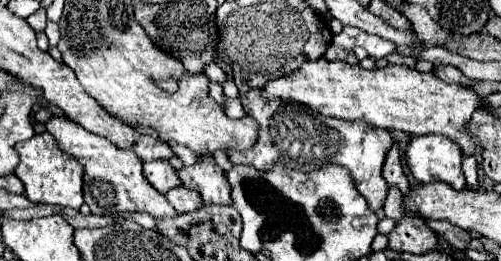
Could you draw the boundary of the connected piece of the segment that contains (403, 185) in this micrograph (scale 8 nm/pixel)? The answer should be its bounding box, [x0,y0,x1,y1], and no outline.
[383,143,409,195]

